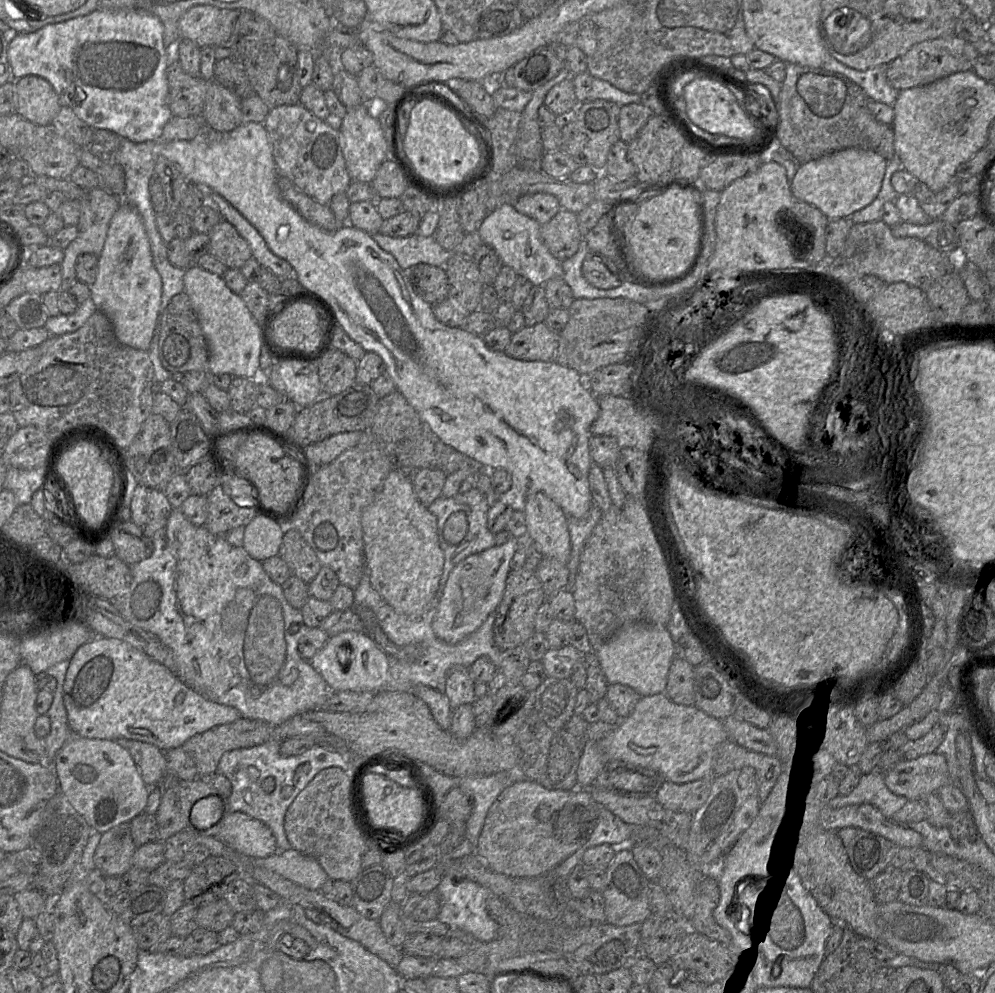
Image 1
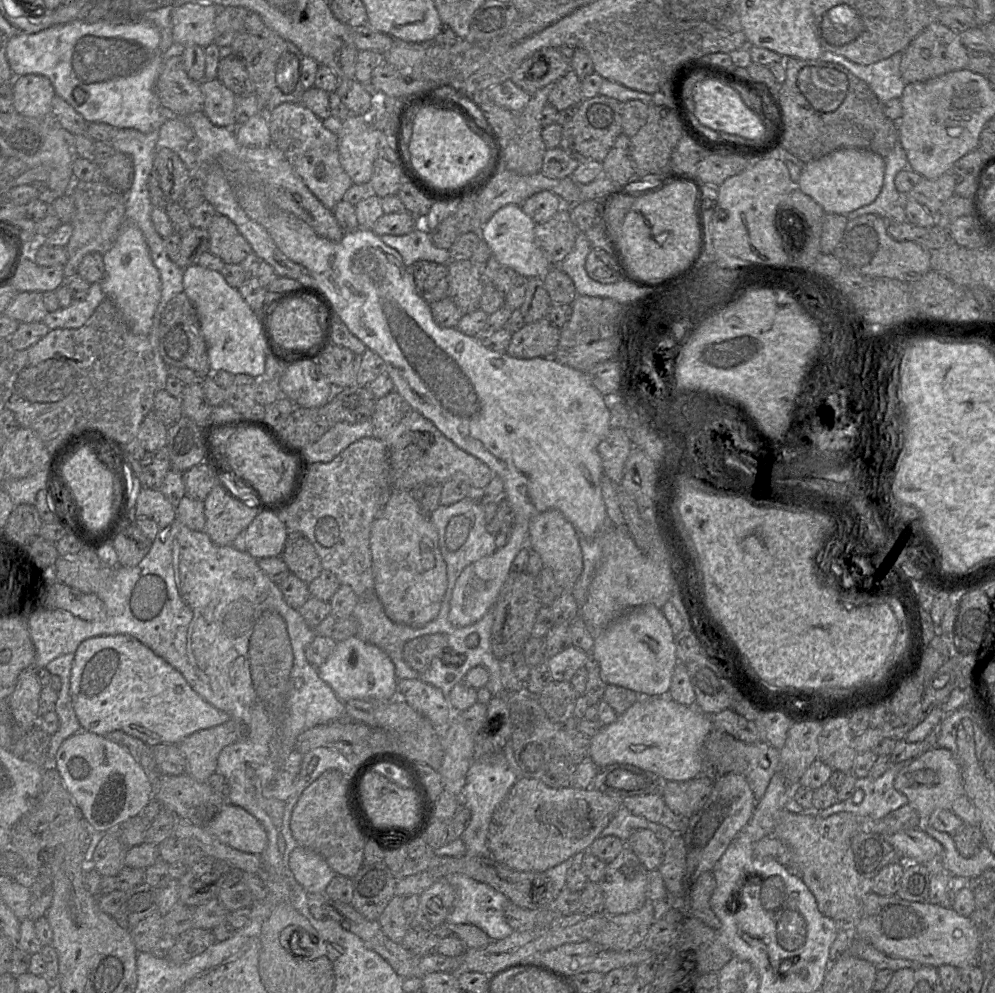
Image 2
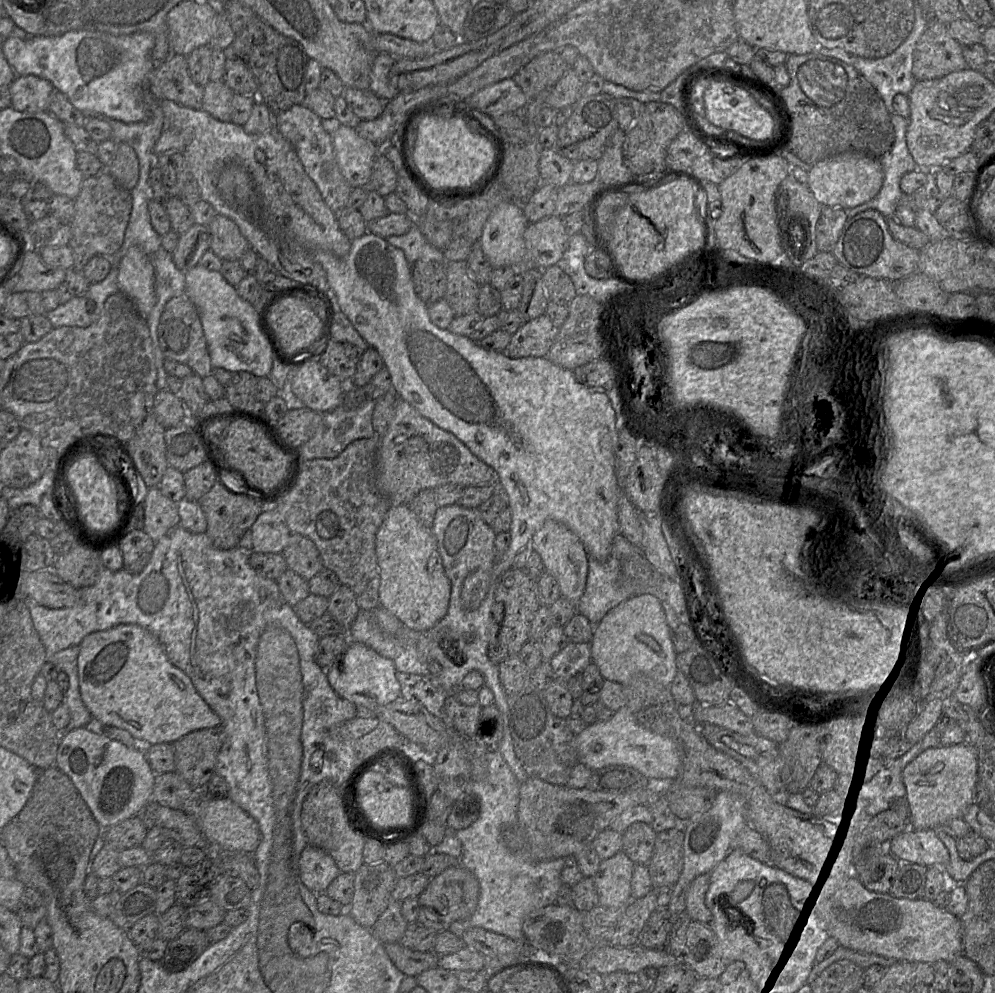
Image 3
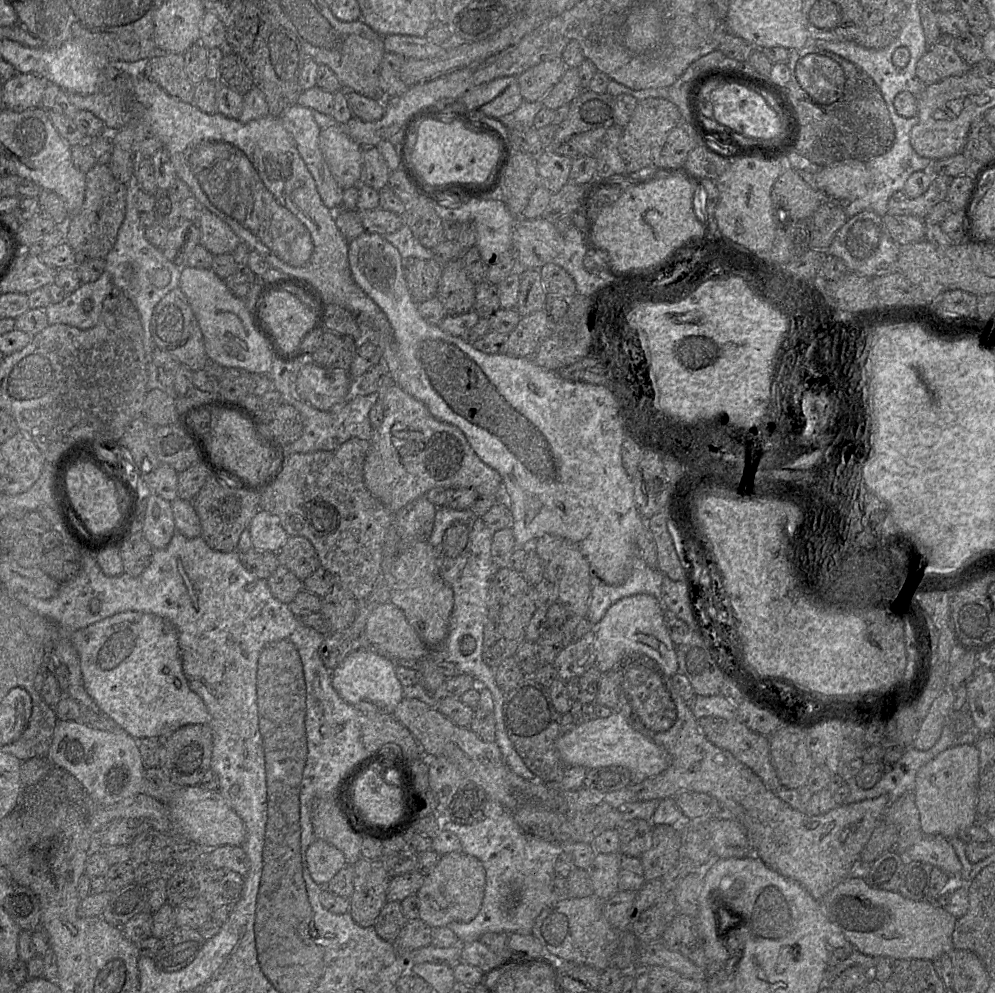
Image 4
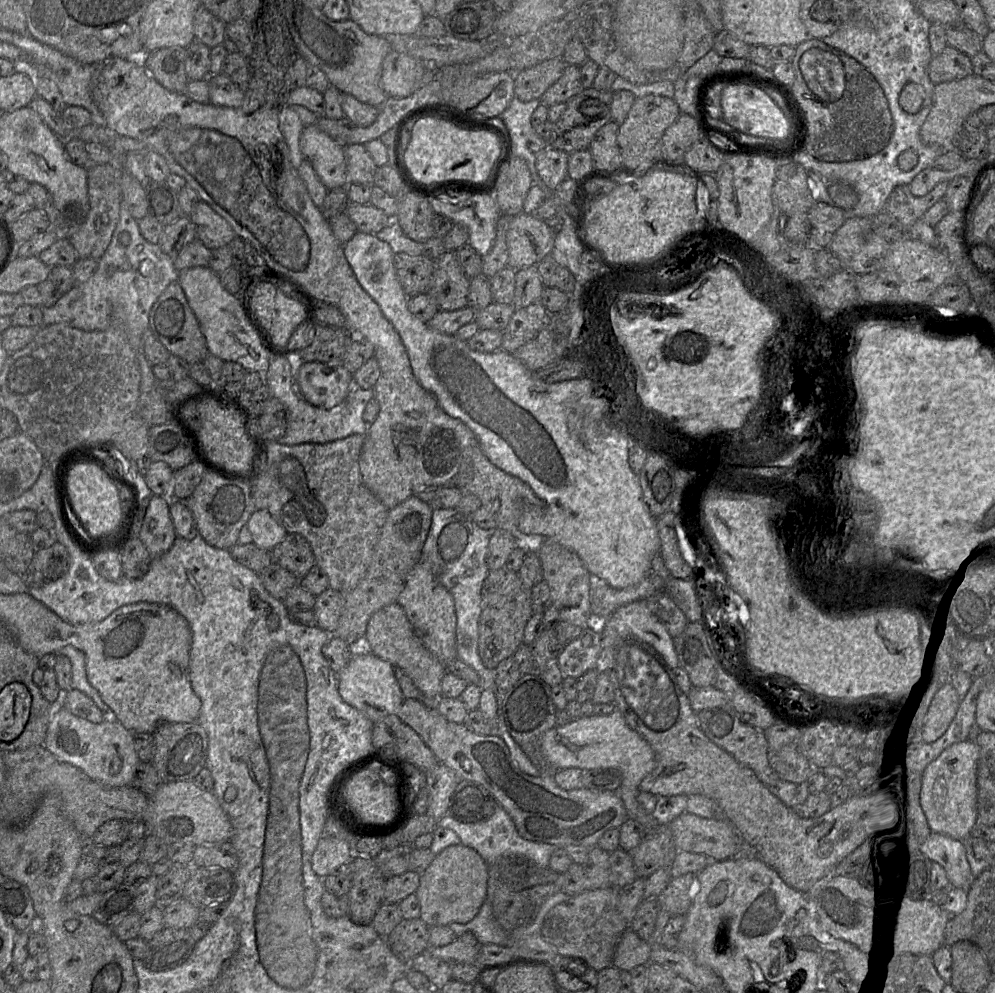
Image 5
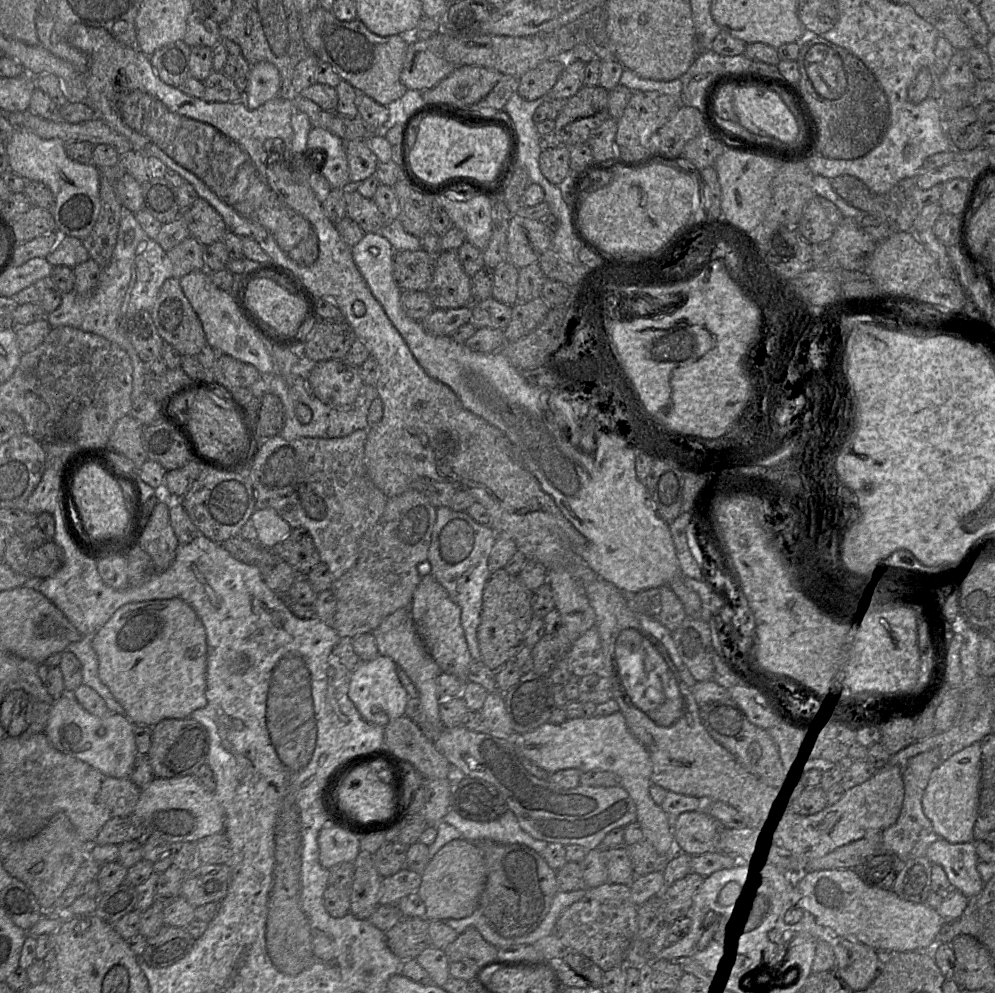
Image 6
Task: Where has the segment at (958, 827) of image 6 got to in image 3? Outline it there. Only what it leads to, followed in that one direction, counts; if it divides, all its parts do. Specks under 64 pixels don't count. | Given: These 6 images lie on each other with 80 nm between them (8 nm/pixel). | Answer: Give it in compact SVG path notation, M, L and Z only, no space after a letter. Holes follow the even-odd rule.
M966 743L929 748L914 759L902 773L910 809L910 829L937 829L954 818L963 818L967 808L977 801L977 749Z

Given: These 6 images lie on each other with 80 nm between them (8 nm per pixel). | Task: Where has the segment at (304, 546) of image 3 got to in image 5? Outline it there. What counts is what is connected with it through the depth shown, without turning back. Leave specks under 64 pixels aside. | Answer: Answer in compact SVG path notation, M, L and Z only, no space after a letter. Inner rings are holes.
M287 534L271 554L275 563L293 574L299 581L316 565L309 542L299 534Z

